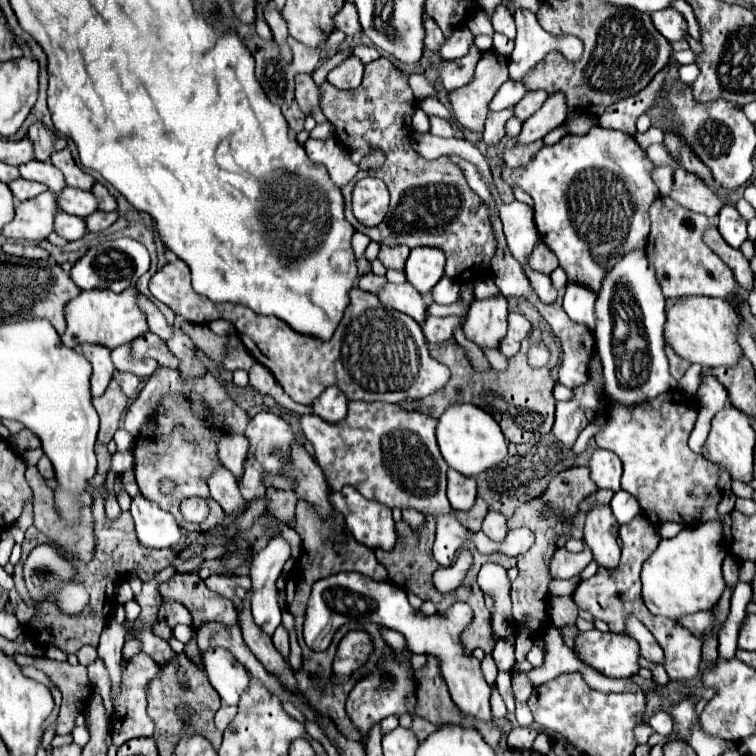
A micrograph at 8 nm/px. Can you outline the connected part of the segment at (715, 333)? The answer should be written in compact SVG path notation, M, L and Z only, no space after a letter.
M677 298L667 306L665 322L665 344L669 344L675 354L703 368L733 366L741 356L737 344L737 314L727 300L721 298Z

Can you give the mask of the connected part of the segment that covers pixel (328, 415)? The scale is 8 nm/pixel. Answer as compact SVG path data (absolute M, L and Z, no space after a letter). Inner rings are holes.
M335 386L327 388L317 402L319 402L319 406L317 406L317 410L315 410L315 404L313 404L313 412L315 412L317 416L321 416L323 420L327 420L329 424L335 424L335 422L339 422L339 420L343 420L343 418L347 416L347 398L345 398L345 396L341 394L341 390L335 388ZM325 396L331 398L331 410L329 410L329 404L327 404L327 402L325 402L325 410L323 410L323 398L325 398Z

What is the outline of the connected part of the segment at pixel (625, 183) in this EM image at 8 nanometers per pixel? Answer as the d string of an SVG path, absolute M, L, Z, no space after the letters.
M593 126L583 136L567 134L553 146L543 146L537 156L523 168L511 170L503 168L503 180L507 184L521 186L535 202L535 224L539 238L553 250L559 260L559 266L567 274L567 284L583 282L599 294L603 278L627 250L643 250L649 234L649 206L659 196L657 186L651 180L653 162L645 150L635 142L633 136L627 136L617 130L607 130Z

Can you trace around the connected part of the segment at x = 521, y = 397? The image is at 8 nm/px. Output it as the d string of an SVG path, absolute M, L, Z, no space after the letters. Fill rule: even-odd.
M533 328L531 336L527 336L521 342L519 354L509 358L509 366L503 372L493 370L493 368L487 370L487 372L477 372L471 366L465 350L457 342L447 342L447 344L433 346L431 356L451 370L451 378L449 378L445 388L435 392L435 396L415 400L415 410L417 412L439 418L447 406L457 404L457 402L471 402L471 404L479 406L481 410L489 412L497 420L497 424L501 426L501 430L503 430L503 434L509 442L515 442L515 444L529 442L531 438L537 438L537 434L541 434L541 426L543 426L543 434L551 432L553 414L555 414L555 398L553 398L555 380L551 376L551 370L559 362L559 346L557 346L557 338L553 334L541 332L539 328ZM531 340L545 340L545 344L551 350L551 362L541 370L535 370L527 364L525 352L527 352Z

